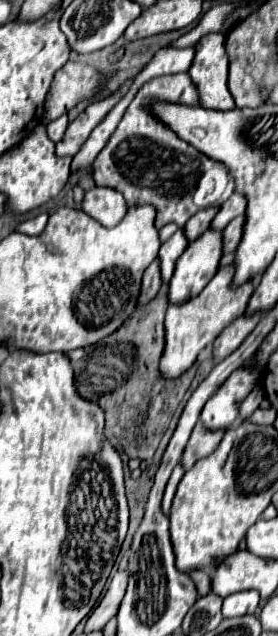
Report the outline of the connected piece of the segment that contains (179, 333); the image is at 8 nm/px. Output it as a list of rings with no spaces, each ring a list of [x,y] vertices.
[[[227,264],[221,266],[217,270],[217,274],[213,276],[213,280],[201,290],[201,294],[197,294],[195,298],[181,302],[181,304],[171,304],[165,316],[165,354],[161,358],[161,378],[177,378],[181,376],[195,360],[197,354],[211,344],[225,326],[229,326],[229,322],[233,322],[233,318],[237,314],[241,314],[241,310],[247,308],[247,302],[255,290],[253,280],[245,282],[239,288],[233,288],[233,272],[235,272],[235,264]]]

